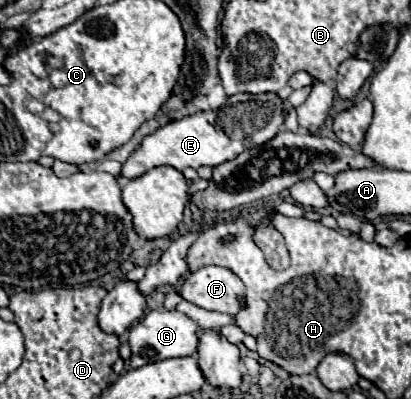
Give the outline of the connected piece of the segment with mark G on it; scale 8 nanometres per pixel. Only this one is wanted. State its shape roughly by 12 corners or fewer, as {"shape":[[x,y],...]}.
{"shape":[[149,310],[131,330],[131,366],[197,352],[197,324]]}

